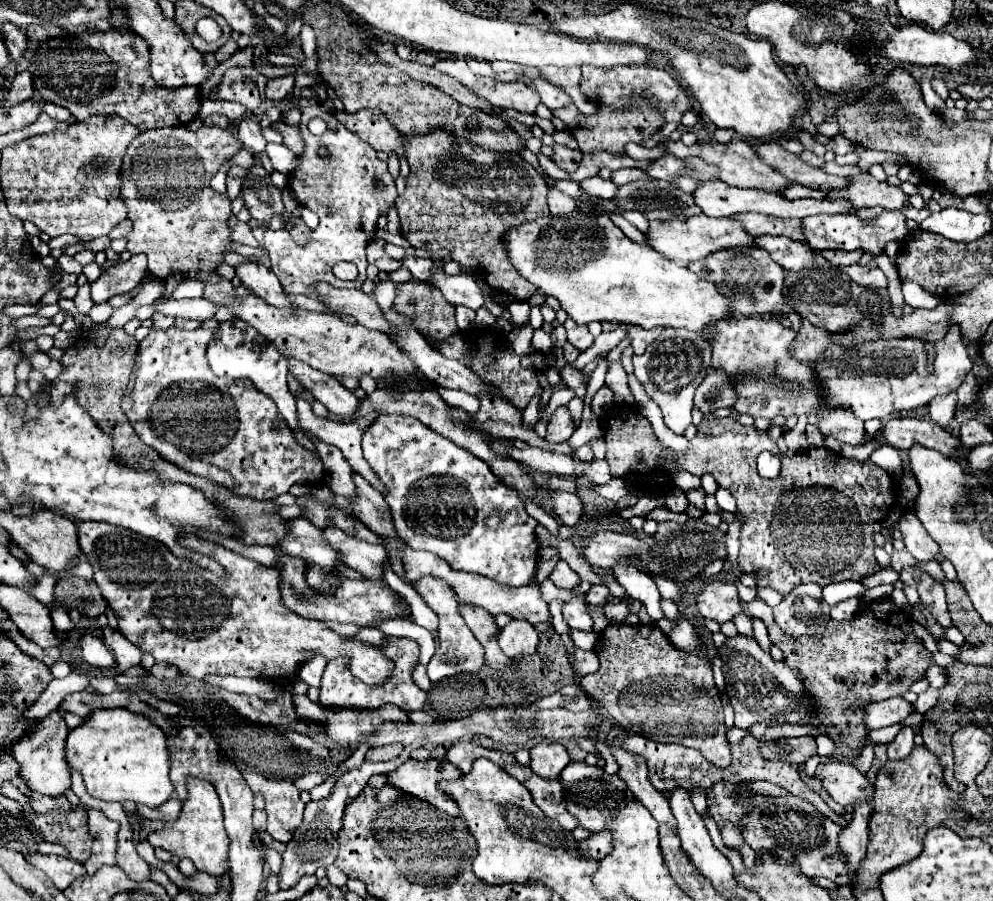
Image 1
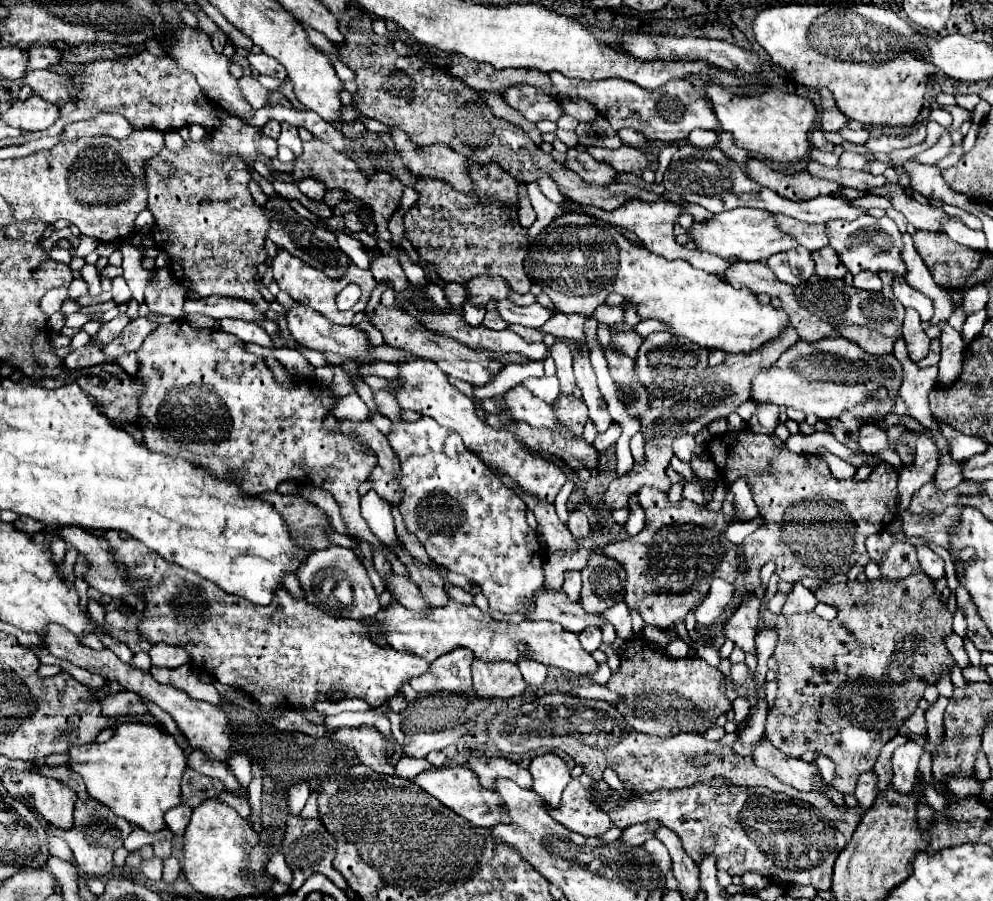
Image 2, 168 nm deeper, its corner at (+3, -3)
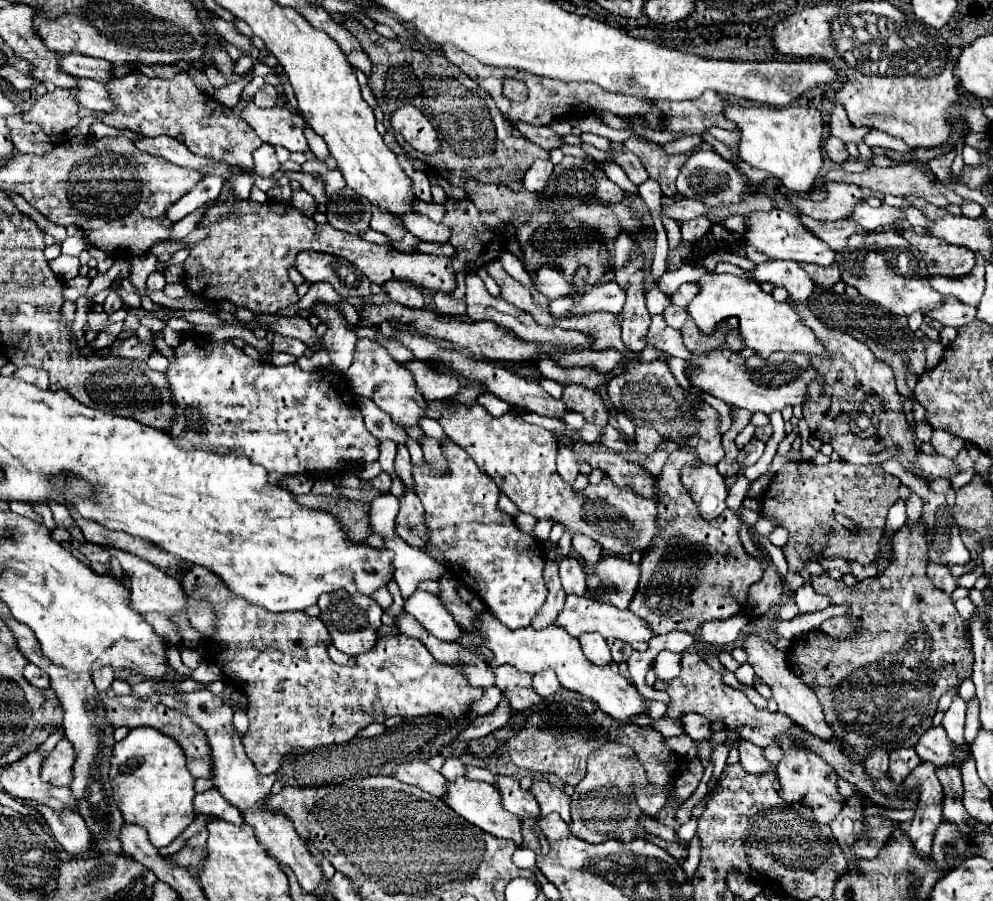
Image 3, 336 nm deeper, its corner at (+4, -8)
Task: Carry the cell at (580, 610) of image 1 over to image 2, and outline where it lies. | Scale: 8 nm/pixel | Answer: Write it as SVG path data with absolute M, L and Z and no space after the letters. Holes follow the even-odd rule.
M585 628L585 632L579 634L579 640L587 652L595 652L601 646L601 630L599 628Z

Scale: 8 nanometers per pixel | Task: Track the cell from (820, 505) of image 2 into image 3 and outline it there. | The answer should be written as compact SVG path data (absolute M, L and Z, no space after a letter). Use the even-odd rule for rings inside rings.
M830 461L828 465L812 465L812 463L794 463L788 465L782 473L776 475L776 479L772 479L766 495L764 495L764 503L762 503L762 513L770 519L776 519L782 527L788 529L788 543L782 547L786 561L788 561L788 569L790 573L798 573L802 569L806 569L806 563L812 561L812 551L808 549L810 545L814 545L814 553L816 555L824 555L824 557L844 557L848 561L856 561L862 565L868 565L870 561L874 561L876 553L878 553L878 539L884 533L886 527L886 515L888 509L892 507L892 503L898 499L898 477L884 473L878 465L850 465L844 461ZM842 513L846 515L850 521L856 523L856 531L846 529L844 525L840 525L834 515Z

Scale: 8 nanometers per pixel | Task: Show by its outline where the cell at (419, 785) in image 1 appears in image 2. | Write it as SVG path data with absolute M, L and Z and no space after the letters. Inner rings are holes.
M443 766L443 768L421 772L419 776L415 776L415 784L419 784L425 792L429 792L431 796L435 796L441 804L445 804L447 808L451 808L459 816L467 818L475 826L493 828L497 824L511 824L509 812L507 812L501 796L497 792L485 790L479 784L477 774L473 770L469 770L467 766Z

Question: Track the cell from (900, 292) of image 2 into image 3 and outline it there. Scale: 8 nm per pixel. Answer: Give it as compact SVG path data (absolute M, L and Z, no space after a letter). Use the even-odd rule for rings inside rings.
M942 295L942 297L944 297L944 301L940 303L940 309L930 309L928 313L924 313L924 317L934 319L934 321L942 323L944 327L946 325L948 327L964 327L974 321L976 307L962 303L952 295Z

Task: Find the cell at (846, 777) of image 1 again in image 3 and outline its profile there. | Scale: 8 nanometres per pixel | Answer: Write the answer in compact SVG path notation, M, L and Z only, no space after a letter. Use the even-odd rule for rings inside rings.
M740 739L740 763L748 773L772 773L776 777L776 763L764 757L764 749Z

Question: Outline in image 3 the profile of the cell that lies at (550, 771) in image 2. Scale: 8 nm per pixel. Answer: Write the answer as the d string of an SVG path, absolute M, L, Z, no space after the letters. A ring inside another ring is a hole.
M538 779L532 783L530 791L534 793L542 815L556 811L562 815L562 819L566 823L570 823L570 797L560 787L556 787L554 783L550 783L546 779Z

